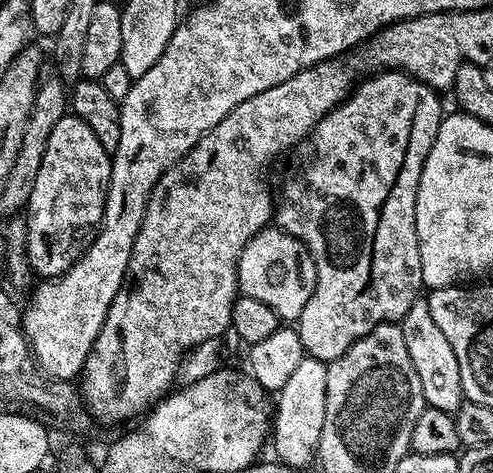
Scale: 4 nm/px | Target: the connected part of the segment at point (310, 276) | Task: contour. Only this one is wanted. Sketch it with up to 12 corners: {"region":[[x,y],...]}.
{"region":[[261,230],[240,252],[239,291],[297,323],[317,283],[306,245]]}

